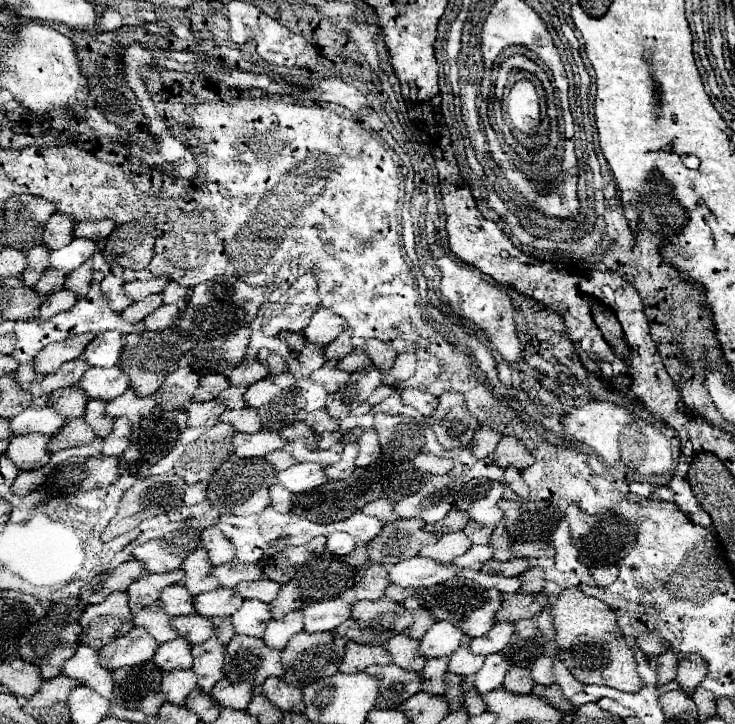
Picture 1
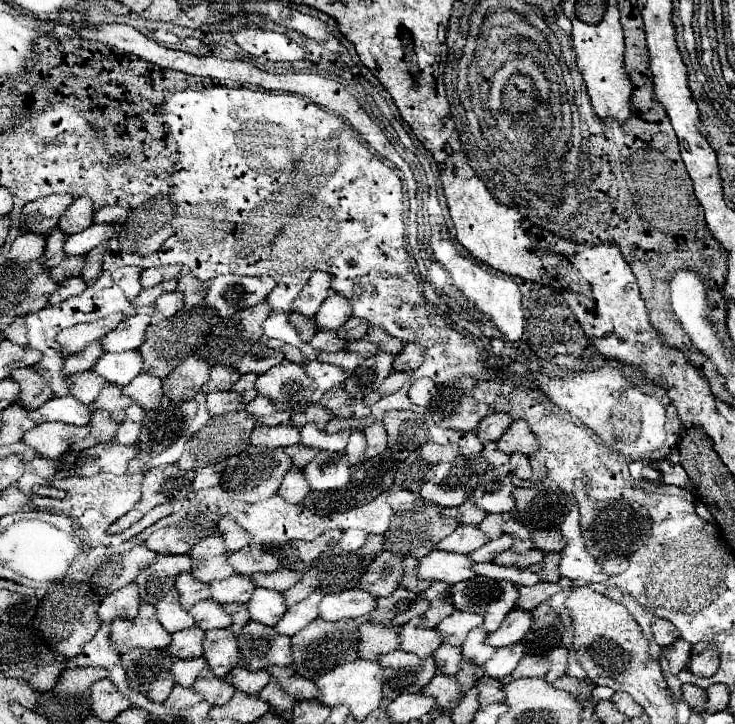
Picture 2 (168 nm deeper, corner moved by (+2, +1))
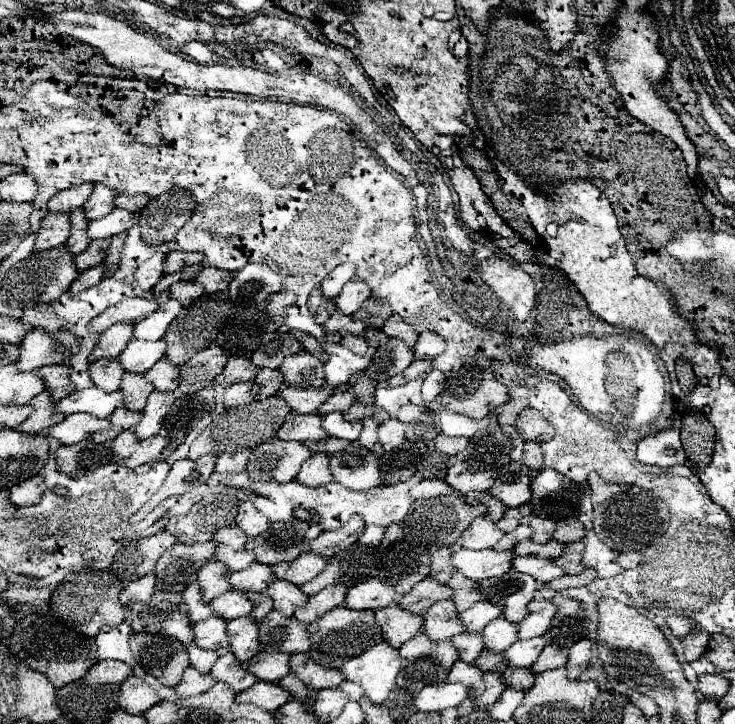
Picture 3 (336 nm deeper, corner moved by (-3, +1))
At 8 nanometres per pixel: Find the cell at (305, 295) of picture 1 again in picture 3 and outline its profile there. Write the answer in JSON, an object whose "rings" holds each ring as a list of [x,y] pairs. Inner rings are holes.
{"rings":[[[343,263],[339,267],[335,267],[323,281],[321,281],[321,293],[325,299],[335,299],[339,295],[339,291],[343,289],[343,285],[347,281],[351,281],[355,275],[355,265],[353,263]]]}

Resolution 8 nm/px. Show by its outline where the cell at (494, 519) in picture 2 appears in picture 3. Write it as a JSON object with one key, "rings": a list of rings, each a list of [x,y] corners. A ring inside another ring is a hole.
{"rings":[[[517,507],[517,509],[507,509],[505,511],[505,515],[503,515],[503,519],[497,523],[497,527],[501,529],[501,531],[505,531],[505,533],[509,533],[509,531],[513,531],[517,525],[519,525],[519,519],[523,517],[523,513],[525,513],[525,507]]]}

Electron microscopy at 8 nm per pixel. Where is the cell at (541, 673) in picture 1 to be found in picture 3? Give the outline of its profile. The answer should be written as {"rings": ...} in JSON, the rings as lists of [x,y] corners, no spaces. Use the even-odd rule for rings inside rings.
{"rings":[[[579,641],[571,647],[569,651],[569,661],[567,661],[567,677],[577,679],[581,671],[589,667],[591,659],[591,641]]]}

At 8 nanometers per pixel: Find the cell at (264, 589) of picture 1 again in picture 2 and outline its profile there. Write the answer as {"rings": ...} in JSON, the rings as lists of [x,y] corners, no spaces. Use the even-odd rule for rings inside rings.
{"rings":[[[278,569],[274,573],[254,573],[252,579],[258,587],[286,591],[288,587],[292,587],[294,583],[298,583],[302,579],[302,573],[292,571],[292,569]]]}

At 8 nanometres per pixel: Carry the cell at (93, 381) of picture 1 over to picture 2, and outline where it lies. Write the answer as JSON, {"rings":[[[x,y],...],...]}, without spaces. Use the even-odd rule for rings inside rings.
{"rings":[[[138,349],[122,353],[104,353],[98,359],[94,371],[100,373],[108,383],[124,387],[142,371],[142,355]]]}

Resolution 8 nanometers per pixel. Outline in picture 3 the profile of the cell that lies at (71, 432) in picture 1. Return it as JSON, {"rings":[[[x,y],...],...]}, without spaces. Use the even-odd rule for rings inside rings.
{"rings":[[[117,407],[117,409],[111,413],[111,417],[109,417],[111,427],[109,427],[107,431],[99,431],[99,433],[91,435],[91,441],[93,441],[93,443],[105,443],[105,441],[115,439],[119,433],[131,429],[131,427],[139,421],[139,415],[141,415],[141,413],[133,413],[133,411],[127,411],[125,407]]]}

